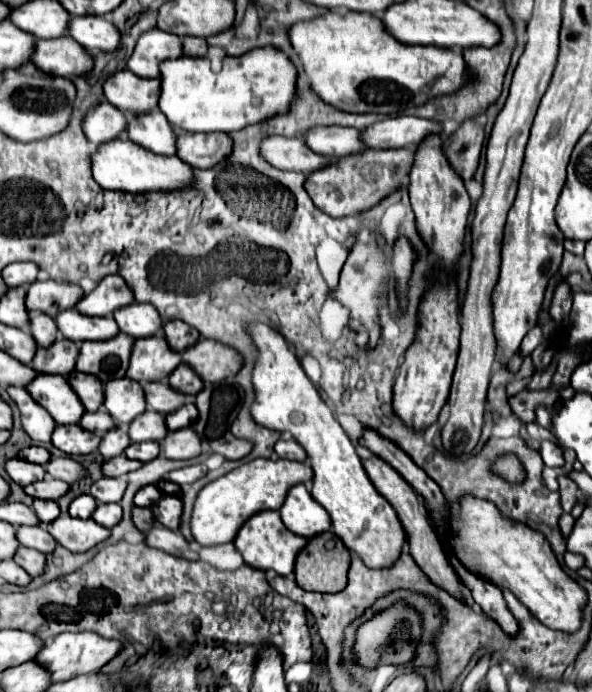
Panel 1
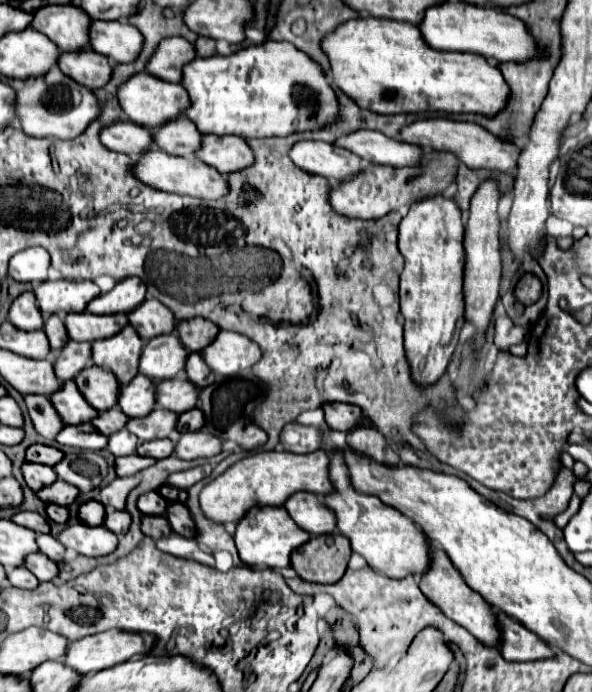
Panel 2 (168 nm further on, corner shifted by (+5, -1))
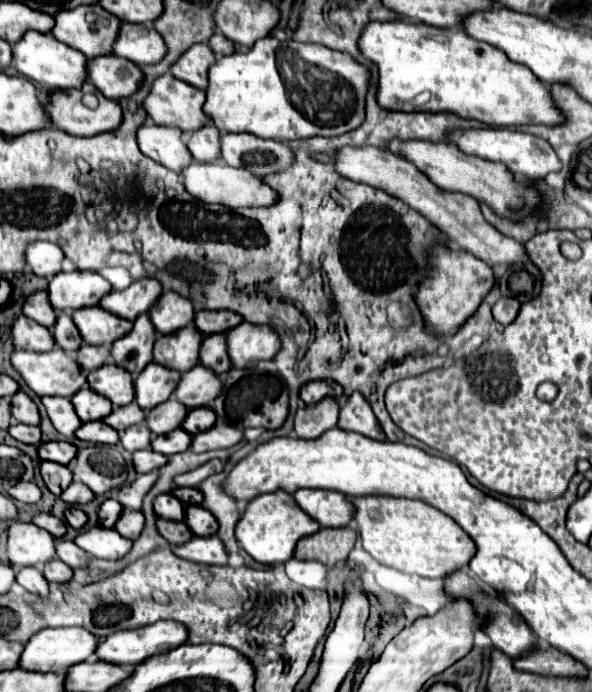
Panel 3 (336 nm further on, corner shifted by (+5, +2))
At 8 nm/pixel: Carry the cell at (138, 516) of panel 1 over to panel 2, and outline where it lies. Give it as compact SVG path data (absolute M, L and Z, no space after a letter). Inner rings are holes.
M144 515L142 533L152 539L160 539L160 537L168 537L172 533L172 527L168 519L164 519L164 515Z

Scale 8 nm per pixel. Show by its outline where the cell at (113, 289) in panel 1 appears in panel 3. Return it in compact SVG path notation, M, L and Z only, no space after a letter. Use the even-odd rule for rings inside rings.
M142 278L132 282L126 290L112 290L108 296L100 300L102 308L108 312L116 312L116 316L124 316L126 320L136 320L138 314L148 312L150 304L160 296L162 286L154 278Z

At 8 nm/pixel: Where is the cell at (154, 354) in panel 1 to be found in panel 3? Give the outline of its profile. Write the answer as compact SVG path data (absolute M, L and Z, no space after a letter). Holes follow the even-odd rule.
M188 324L168 336L160 336L154 344L154 362L176 372L186 372L198 364L198 350L202 344L202 334Z

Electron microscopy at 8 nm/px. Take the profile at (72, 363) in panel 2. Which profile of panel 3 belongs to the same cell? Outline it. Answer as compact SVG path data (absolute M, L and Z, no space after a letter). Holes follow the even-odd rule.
M82 344L76 354L78 354L76 362L80 364L84 376L88 372L100 368L102 364L110 362L110 348L108 346L88 346L88 344Z

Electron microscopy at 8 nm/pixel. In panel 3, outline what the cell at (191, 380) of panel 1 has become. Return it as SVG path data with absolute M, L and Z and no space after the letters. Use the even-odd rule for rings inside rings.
M214 334L206 336L202 346L200 346L200 364L210 368L214 374L224 374L230 368L226 344L224 344L224 334Z

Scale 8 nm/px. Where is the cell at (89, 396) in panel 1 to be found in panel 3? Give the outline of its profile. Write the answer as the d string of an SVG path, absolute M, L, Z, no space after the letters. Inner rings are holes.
M104 364L102 368L88 374L90 388L108 398L114 406L126 406L134 400L132 376L124 368L116 368L114 364Z

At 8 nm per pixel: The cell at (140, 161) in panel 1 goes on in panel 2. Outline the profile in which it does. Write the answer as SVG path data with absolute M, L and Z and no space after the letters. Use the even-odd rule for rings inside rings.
M152 149L138 159L136 175L150 187L156 187L156 189L162 189L168 193L190 195L196 199L212 199L214 201L214 199L222 199L228 193L228 179L222 173L218 173L214 167L186 159L186 157L174 157L164 151L158 151L158 149Z

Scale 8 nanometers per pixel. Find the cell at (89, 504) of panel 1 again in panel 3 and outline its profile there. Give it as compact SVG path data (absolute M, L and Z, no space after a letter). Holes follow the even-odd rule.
M112 498L104 500L102 506L100 506L100 510L98 510L98 522L104 528L112 528L114 522L118 520L118 516L120 516L120 510L122 510L122 506L116 504L116 500L112 500Z

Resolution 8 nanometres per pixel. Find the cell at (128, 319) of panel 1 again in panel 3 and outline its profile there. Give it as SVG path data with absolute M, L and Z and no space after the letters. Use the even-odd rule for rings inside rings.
M164 292L148 310L150 322L158 334L168 334L178 328L184 328L194 318L194 308L190 300L178 296L176 292Z

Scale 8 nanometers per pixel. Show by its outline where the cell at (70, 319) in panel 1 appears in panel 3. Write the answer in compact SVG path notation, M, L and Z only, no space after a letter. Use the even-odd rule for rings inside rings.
M88 306L88 308L74 310L72 320L76 328L80 330L82 340L94 346L100 346L100 344L108 346L132 328L130 320L124 320L100 306Z

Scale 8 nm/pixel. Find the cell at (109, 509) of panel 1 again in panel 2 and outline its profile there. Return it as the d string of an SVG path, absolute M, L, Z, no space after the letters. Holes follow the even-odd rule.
M106 507L106 521L104 521L104 525L110 531L114 531L116 535L126 533L130 523L132 523L132 515L128 511L112 511L110 507Z

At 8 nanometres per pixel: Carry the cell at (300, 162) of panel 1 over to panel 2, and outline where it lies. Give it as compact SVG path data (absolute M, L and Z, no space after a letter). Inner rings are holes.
M300 141L292 147L290 157L296 165L300 165L300 169L336 183L352 179L364 169L358 155L324 141Z

